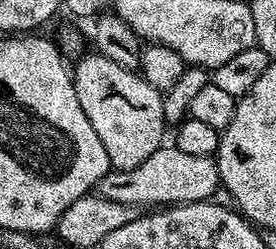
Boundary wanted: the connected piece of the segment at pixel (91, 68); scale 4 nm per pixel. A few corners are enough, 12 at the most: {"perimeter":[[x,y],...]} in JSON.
{"perimeter":[[91,51],[80,110],[116,172],[163,147],[163,93]]}

